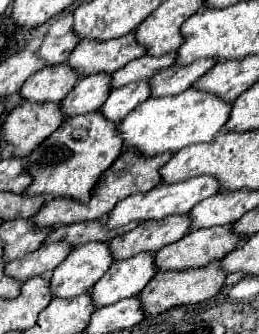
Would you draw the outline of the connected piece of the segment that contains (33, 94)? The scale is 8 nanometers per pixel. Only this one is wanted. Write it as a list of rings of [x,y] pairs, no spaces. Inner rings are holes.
[[[67,64],[45,66],[27,78],[21,94],[29,102],[61,102],[63,96],[75,88],[79,78],[79,72],[71,70],[71,66],[67,68]]]

